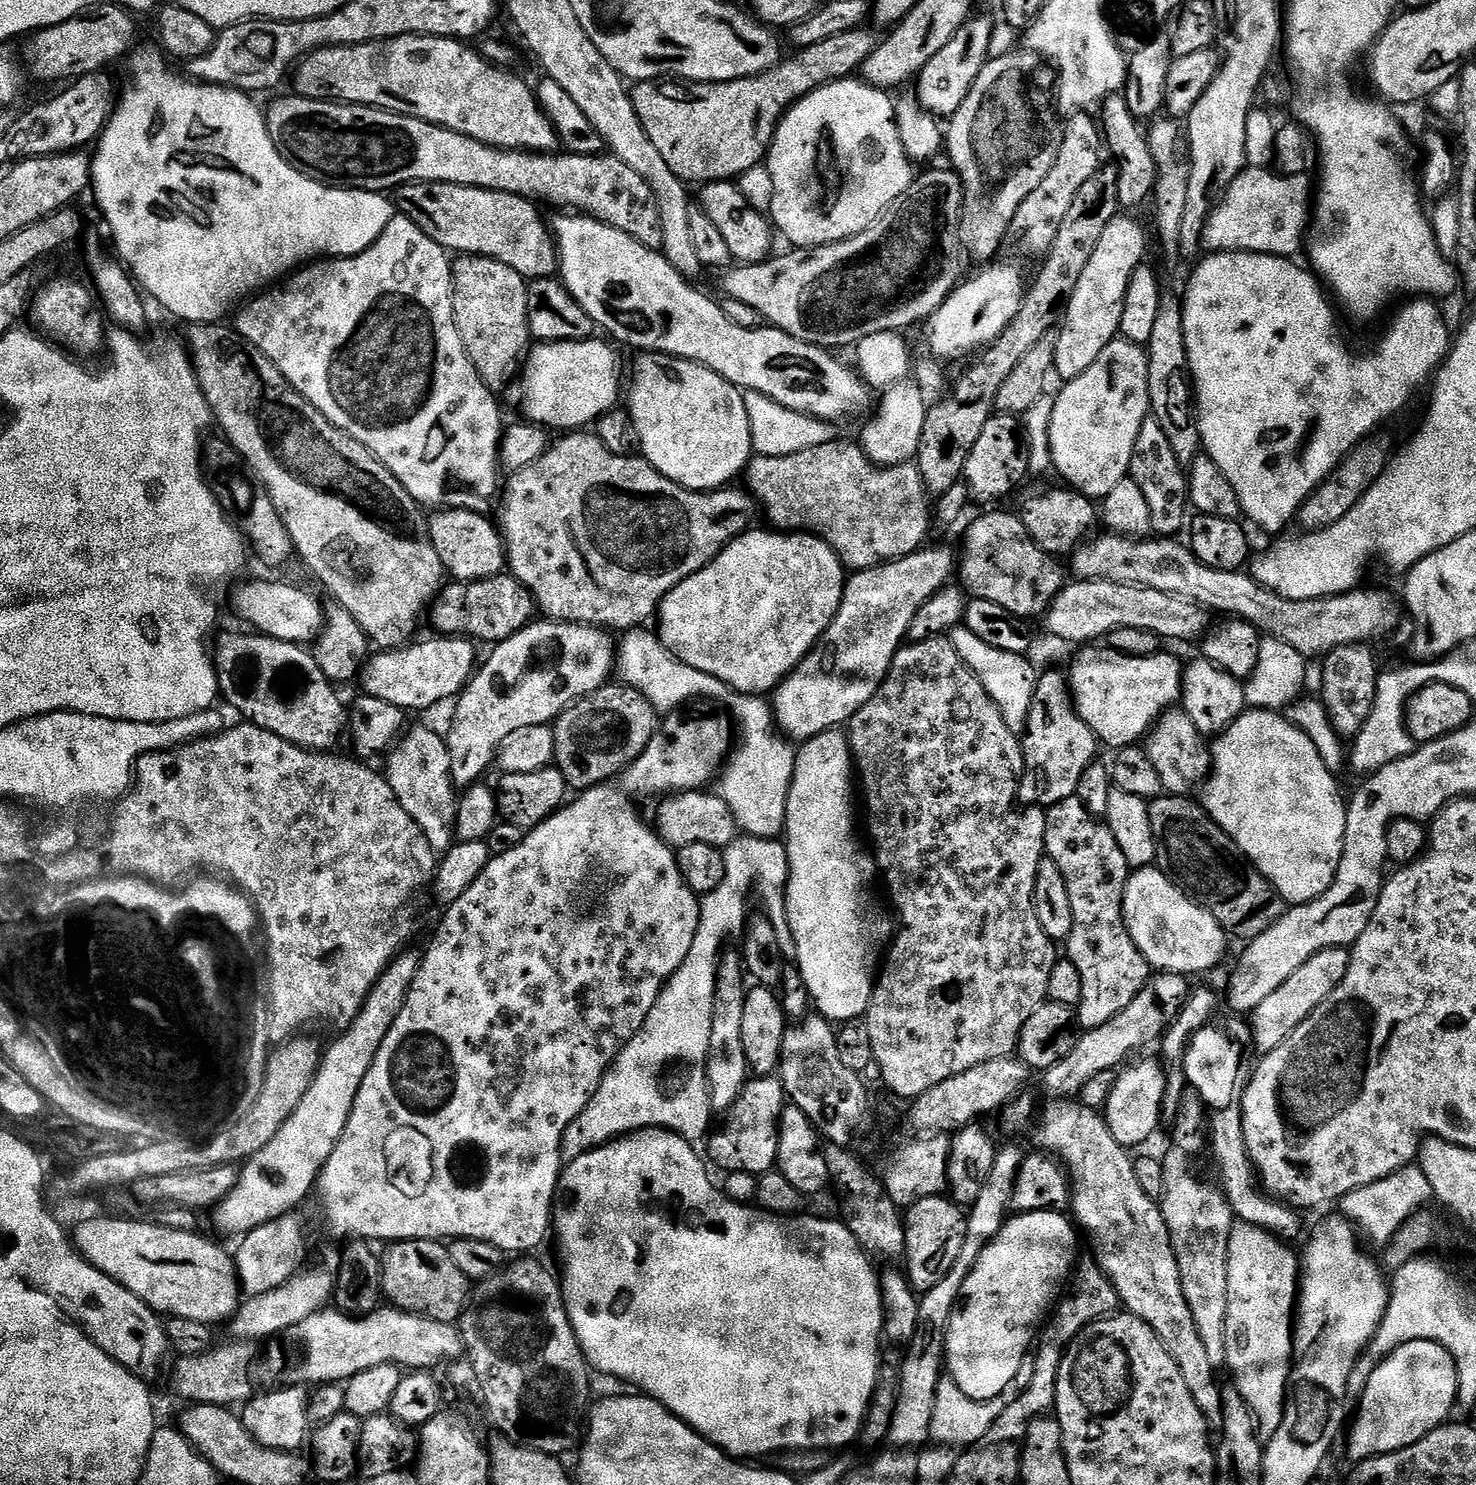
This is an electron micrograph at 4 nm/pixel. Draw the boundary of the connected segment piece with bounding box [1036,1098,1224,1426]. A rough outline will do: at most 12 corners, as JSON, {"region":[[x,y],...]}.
{"region":[[1044,1108],[1037,1149],[1120,1304],[1164,1343],[1209,1425],[1217,1365],[1159,1203],[1095,1108]]}

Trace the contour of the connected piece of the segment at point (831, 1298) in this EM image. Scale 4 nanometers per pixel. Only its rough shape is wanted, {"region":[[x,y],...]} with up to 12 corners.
{"region":[[667,1128],[552,1202],[593,1369],[725,1456],[844,1450],[884,1307],[839,1219]]}

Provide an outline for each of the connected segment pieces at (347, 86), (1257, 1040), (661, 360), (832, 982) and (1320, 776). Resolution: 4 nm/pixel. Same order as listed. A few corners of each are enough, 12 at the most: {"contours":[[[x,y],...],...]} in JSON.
{"contours":[[[451,36],[323,48],[298,96],[556,152],[528,85]],[[1348,948],[1314,954],[1250,1013],[1252,1043],[1282,1046],[1342,982]],[[640,352],[626,388],[643,459],[695,492],[754,455],[744,392]],[[843,731],[799,745],[784,823],[794,962],[867,1012],[894,932],[868,889]],[[1279,711],[1211,745],[1205,813],[1289,905],[1334,882],[1345,797]]]}

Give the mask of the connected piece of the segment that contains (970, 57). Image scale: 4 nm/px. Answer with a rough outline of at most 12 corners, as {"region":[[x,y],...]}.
{"region":[[975,15],[914,81],[924,111],[951,118],[993,51]]}

